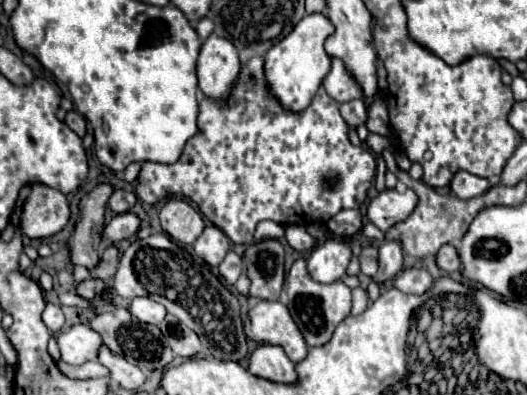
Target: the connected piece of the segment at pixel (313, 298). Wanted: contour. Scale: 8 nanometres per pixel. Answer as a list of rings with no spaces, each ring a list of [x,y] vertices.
[[[299,259],[293,263],[289,275],[287,275],[287,307],[295,323],[299,325],[305,341],[309,347],[325,345],[339,321],[343,321],[351,313],[351,289],[343,281],[335,281],[329,285],[315,283],[305,267],[305,259]]]

